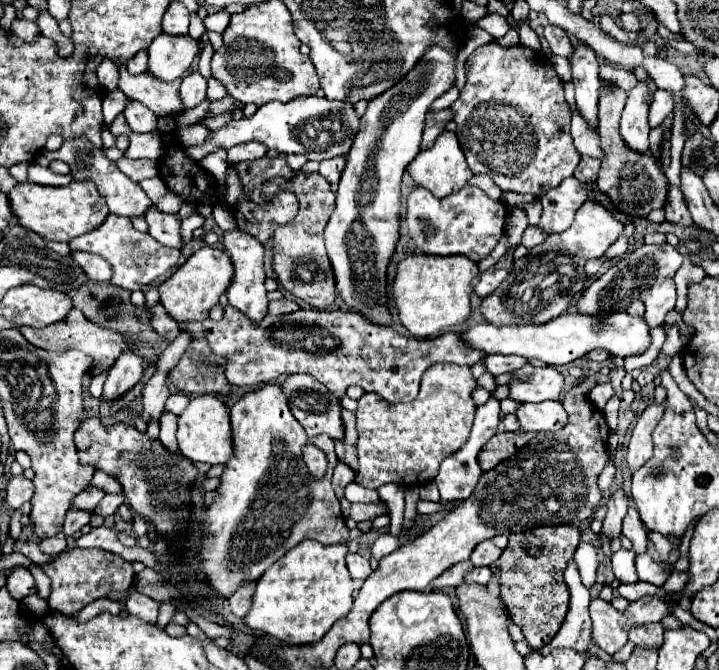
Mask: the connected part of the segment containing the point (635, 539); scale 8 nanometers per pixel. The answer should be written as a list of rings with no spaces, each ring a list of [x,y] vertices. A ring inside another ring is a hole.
[[[630,508],[628,514],[624,516],[624,522],[622,522],[622,536],[626,536],[626,538],[632,542],[636,554],[644,554],[644,552],[646,552],[648,536],[646,536],[644,524],[640,522],[640,516],[636,514],[636,508]]]

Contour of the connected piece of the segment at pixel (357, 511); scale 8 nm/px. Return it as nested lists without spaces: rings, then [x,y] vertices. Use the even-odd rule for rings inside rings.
[[[380,502],[380,504],[352,504],[350,516],[356,522],[362,522],[362,520],[370,520],[370,518],[378,516],[378,512],[382,512],[382,508],[386,508],[384,502]]]

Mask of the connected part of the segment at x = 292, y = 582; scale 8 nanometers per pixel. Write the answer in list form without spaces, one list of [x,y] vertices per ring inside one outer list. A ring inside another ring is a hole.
[[[316,540],[300,542],[258,580],[252,594],[252,608],[244,616],[246,626],[294,646],[322,640],[332,624],[352,608],[354,586],[344,562],[346,554],[346,544],[324,546]]]

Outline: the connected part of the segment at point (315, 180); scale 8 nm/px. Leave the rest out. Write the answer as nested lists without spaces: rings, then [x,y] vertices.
[[[296,172],[290,180],[286,178],[272,178],[262,184],[262,195],[265,200],[273,198],[280,190],[290,190],[296,194],[300,202],[300,210],[296,218],[280,228],[276,228],[272,236],[272,268],[278,278],[278,282],[284,286],[284,290],[292,292],[298,300],[314,306],[314,308],[328,308],[336,298],[336,282],[334,272],[324,248],[324,226],[334,210],[334,192],[330,190],[330,184],[318,174],[304,174]]]

